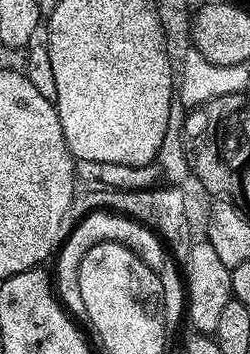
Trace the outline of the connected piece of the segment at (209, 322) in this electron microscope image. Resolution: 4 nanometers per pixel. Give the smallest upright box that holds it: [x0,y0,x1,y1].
[70,178,232,334]

